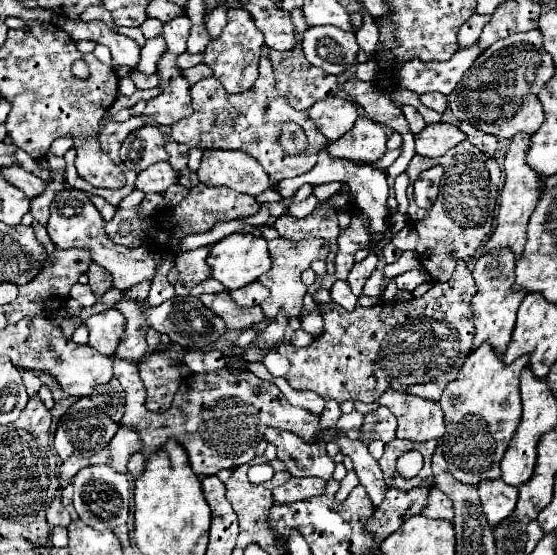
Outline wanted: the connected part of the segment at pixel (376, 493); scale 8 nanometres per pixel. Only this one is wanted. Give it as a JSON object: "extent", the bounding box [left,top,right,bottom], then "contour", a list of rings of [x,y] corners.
{"extent":[335,435,387,507],"contour":[[[339,435],[335,443],[339,443],[339,449],[343,455],[351,457],[353,469],[359,475],[361,485],[367,489],[373,507],[377,507],[385,499],[385,491],[387,491],[379,463],[369,455],[367,445],[363,441],[349,441],[345,435]]]}

